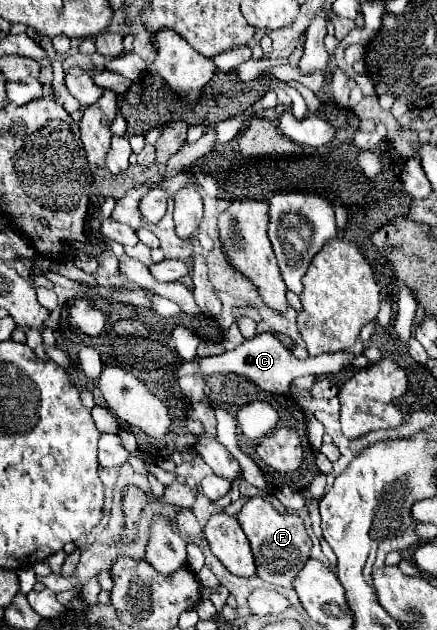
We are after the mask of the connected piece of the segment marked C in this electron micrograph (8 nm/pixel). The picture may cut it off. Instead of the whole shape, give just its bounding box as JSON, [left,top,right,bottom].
[178,332,354,394]

